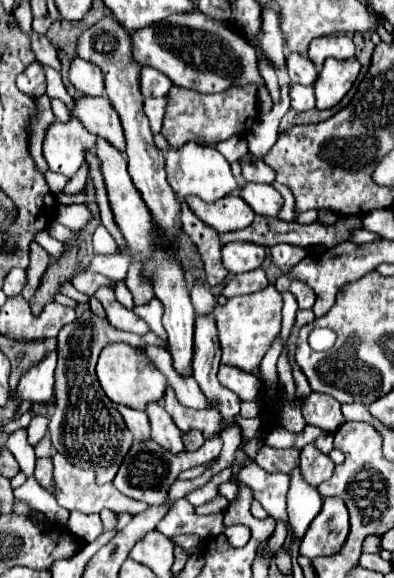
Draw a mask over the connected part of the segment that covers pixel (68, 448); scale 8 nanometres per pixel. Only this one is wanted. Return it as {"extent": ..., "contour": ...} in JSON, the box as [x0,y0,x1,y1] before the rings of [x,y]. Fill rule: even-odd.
{"extent":[48,310,168,484],"contour":[[[84,310],[84,314],[80,318],[76,318],[74,322],[66,324],[60,334],[58,334],[58,366],[56,366],[56,384],[54,384],[54,410],[52,416],[48,416],[48,434],[52,440],[52,446],[66,456],[66,460],[82,470],[92,470],[96,474],[98,484],[106,484],[112,482],[122,458],[126,456],[126,452],[132,446],[132,434],[126,428],[122,416],[116,410],[116,404],[104,394],[98,376],[96,376],[96,362],[98,362],[98,354],[100,350],[110,344],[110,342],[126,342],[130,346],[142,346],[143,344],[155,345],[164,349],[168,348],[167,341],[158,338],[152,331],[138,336],[138,334],[130,334],[130,332],[122,332],[118,328],[114,328],[108,318],[100,318],[96,316],[92,310]]]}

